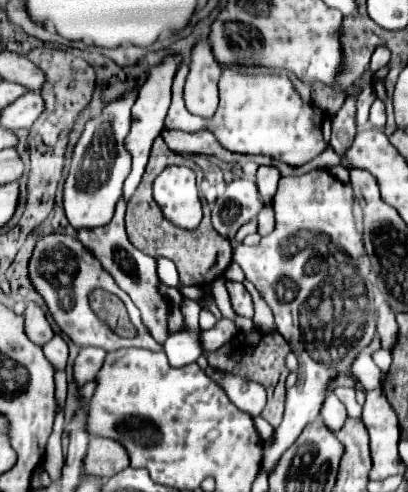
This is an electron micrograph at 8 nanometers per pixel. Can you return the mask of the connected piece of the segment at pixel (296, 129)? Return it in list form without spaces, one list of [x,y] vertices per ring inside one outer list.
[[[226,67],[220,77],[220,105],[212,119],[204,121],[202,117],[192,115],[184,99],[178,97],[184,77],[180,71],[174,77],[172,85],[172,105],[166,115],[166,129],[182,131],[200,131],[208,127],[222,147],[236,153],[262,153],[270,155],[288,165],[304,165],[322,153],[330,141],[330,117],[322,109],[312,109],[304,105],[300,95],[294,91],[286,75],[274,73],[240,73],[234,67]]]

